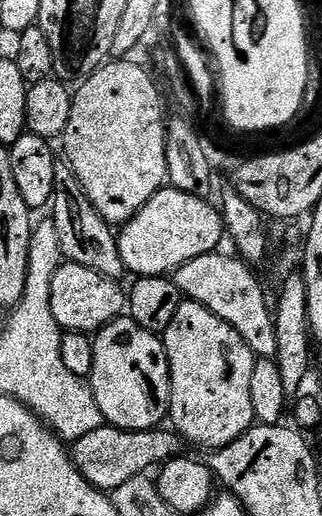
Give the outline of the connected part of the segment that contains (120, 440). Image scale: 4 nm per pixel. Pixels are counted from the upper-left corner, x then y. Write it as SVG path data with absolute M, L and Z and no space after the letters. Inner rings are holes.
M104 423L88 435L71 442L70 456L72 464L76 466L82 479L86 479L86 483L99 489L101 493L110 495L118 487L122 487L122 483L130 483L130 479L135 477L143 477L177 456L176 441L178 442L177 434L164 427L130 431L115 429L113 425Z

